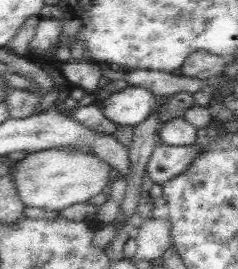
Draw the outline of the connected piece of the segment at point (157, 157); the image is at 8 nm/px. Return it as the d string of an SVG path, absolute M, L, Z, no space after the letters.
M158 144L146 163L147 177L153 185L167 183L189 167L195 152L194 145Z

